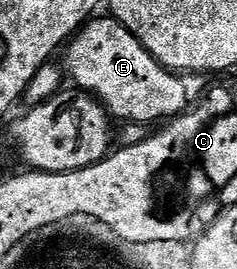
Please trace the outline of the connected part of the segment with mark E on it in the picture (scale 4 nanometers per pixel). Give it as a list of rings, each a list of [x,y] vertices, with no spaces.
[[[97,16],[86,22],[68,43],[67,51],[69,50],[69,55],[66,56],[65,62],[69,65],[69,72],[67,68],[68,77],[70,74],[73,77],[74,84],[77,85],[74,87],[87,95],[95,96],[96,101],[114,119],[117,117],[129,122],[156,124],[155,122],[159,121],[160,118],[172,120],[192,111],[193,107],[201,101],[206,93],[206,75],[169,70],[151,57],[147,48],[143,48],[143,44],[139,44],[137,37],[122,22],[117,21],[112,16],[101,17]]]

